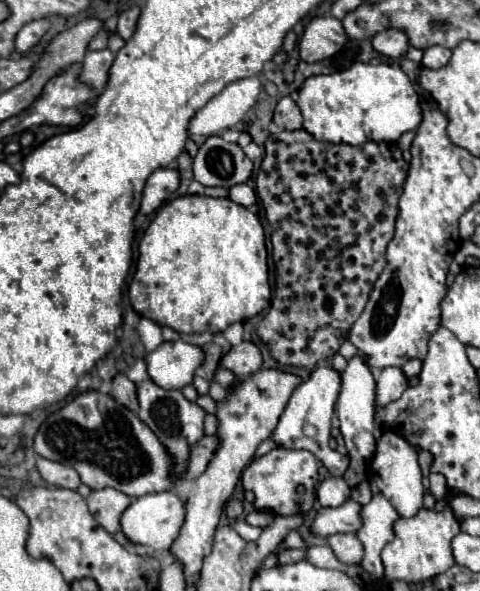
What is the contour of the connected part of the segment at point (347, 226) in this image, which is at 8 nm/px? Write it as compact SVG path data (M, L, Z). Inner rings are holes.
M298 129L298 131L276 131L266 139L264 145L264 159L256 177L256 189L258 189L258 197L264 205L266 211L266 219L272 225L272 259L276 265L274 271L274 299L272 299L272 307L270 311L264 315L264 319L258 325L258 335L264 341L264 345L268 347L268 351L272 353L272 357L282 363L282 365L296 365L296 367L308 367L314 369L316 363L320 359L332 357L340 345L346 341L348 337L348 329L352 327L352 323L360 317L360 311L366 307L368 295L374 287L374 281L378 279L378 275L382 273L384 265L386 265L386 247L392 241L394 235L394 225L396 225L396 217L398 217L398 199L402 195L402 185L406 181L408 175L408 163L402 157L402 151L396 143L386 143L386 141L368 141L360 147L352 147L352 145L332 145L332 143L324 143L324 141L316 141L312 139L312 135L308 135L308 131Z

